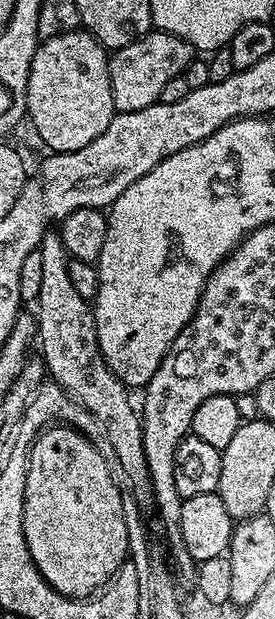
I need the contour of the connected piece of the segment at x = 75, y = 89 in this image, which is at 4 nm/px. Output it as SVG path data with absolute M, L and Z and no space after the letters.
M83 28L45 37L34 51L30 79L26 83L26 114L32 120L45 150L69 153L94 143L116 117L114 95L110 91L109 50Z

